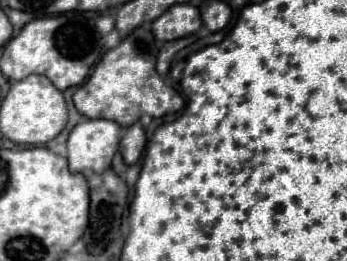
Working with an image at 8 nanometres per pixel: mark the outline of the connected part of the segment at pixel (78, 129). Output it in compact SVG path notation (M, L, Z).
M82 119L68 135L70 171L104 171L118 151L122 127L110 119Z

